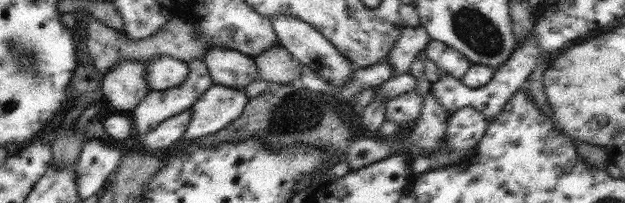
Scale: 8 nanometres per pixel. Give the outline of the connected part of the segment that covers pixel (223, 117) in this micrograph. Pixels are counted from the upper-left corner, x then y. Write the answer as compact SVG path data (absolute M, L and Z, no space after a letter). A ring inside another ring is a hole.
M213 83L187 109L191 111L191 119L177 147L225 129L231 121L235 121L243 113L245 105L247 105L245 91L237 91L237 89L229 89Z

